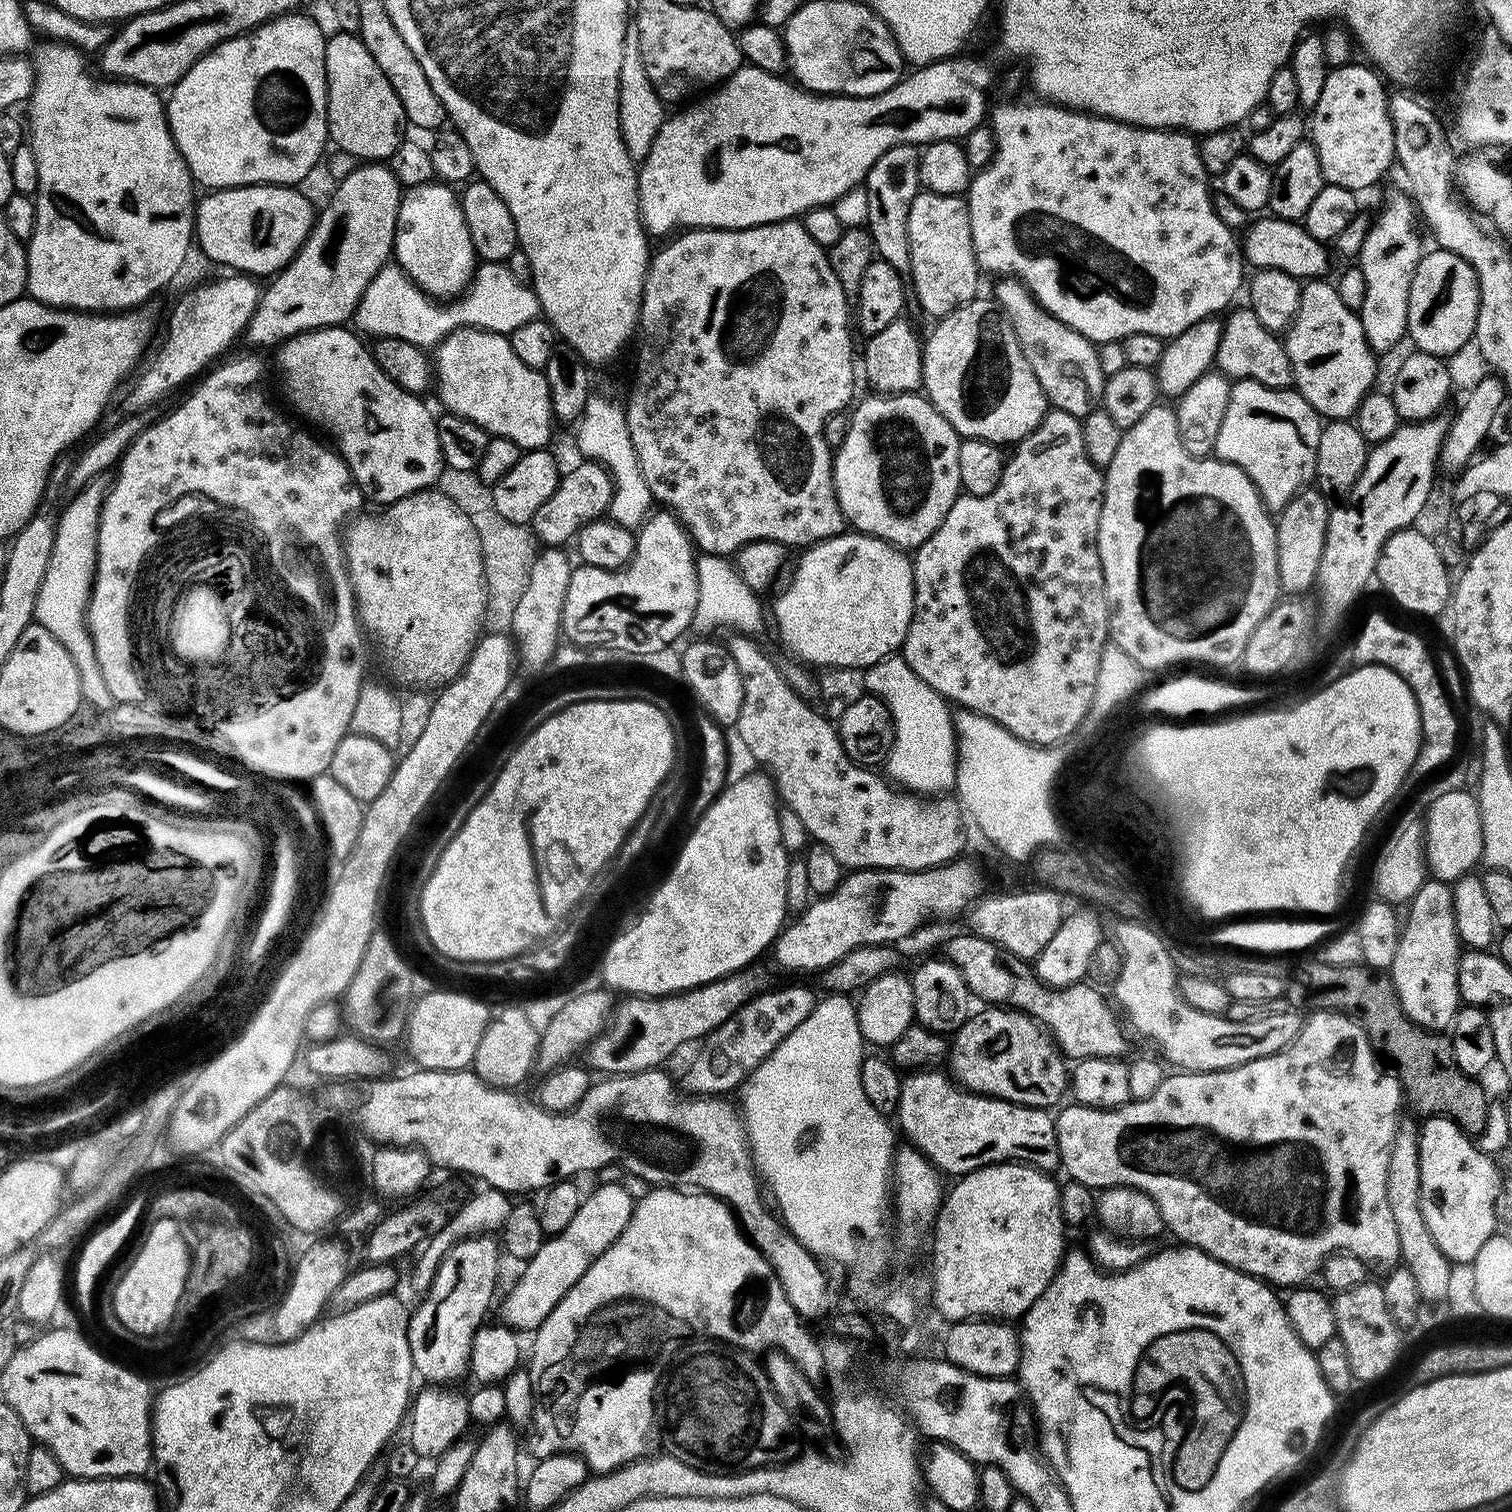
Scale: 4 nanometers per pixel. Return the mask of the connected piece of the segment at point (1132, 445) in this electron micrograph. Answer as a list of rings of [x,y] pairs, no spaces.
[[[1157,402],[1134,426],[1120,433],[1118,448],[1110,459],[1104,474],[1104,497],[1102,498],[1102,518],[1098,518],[1098,554],[1102,562],[1104,589],[1108,599],[1108,634],[1115,647],[1126,650],[1138,666],[1149,673],[1159,668],[1172,668],[1175,664],[1213,664],[1224,668],[1241,659],[1247,639],[1253,634],[1264,618],[1282,596],[1278,578],[1278,546],[1276,545],[1276,522],[1273,513],[1265,507],[1254,482],[1246,473],[1228,461],[1217,460],[1211,455],[1194,457],[1188,454],[1179,437],[1175,411],[1163,402]]]

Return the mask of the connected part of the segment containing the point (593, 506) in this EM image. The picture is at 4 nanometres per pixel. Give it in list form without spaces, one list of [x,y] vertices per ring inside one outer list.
[[[582,460],[579,463],[572,470],[568,471],[567,469],[561,475],[559,486],[556,488],[554,494],[551,495],[550,501],[546,502],[534,514],[534,518],[531,519],[531,532],[535,536],[535,539],[545,547],[561,547],[567,545],[566,542],[569,539],[571,541],[577,535],[578,531],[580,531],[581,527],[595,519],[599,519],[609,509],[613,496],[613,484],[607,469],[593,461]]]

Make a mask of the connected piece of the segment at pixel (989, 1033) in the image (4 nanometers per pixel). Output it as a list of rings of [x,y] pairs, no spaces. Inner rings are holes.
[[[984,1006],[981,1009],[981,1012],[973,1011],[951,1037],[946,1065],[953,1081],[979,1096],[1009,1100],[1025,1108],[1055,1109],[1070,1088],[1070,1068],[1056,1041],[1043,1024],[1015,1008]]]

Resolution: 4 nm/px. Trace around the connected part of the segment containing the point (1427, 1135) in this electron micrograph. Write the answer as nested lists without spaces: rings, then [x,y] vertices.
[[[1429,1116],[1419,1125],[1420,1134],[1420,1209],[1422,1218],[1426,1218],[1426,1230],[1434,1242],[1438,1242],[1438,1250],[1453,1265],[1471,1265],[1478,1250],[1482,1250],[1485,1242],[1483,1235],[1476,1232],[1491,1233],[1495,1222],[1495,1200],[1502,1185],[1502,1173],[1489,1153],[1477,1147],[1475,1143],[1460,1129],[1454,1121],[1444,1116]]]

